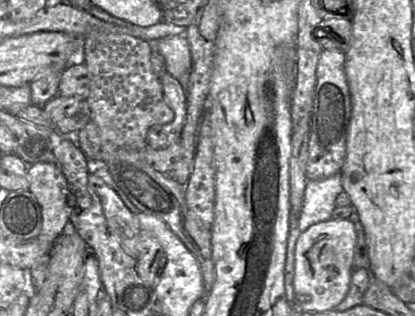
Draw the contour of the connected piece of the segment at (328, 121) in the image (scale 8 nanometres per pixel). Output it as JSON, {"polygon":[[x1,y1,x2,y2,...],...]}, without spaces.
{"polygon":[[324,49,316,69,316,85,311,106,307,180,323,180,341,172,346,158,351,111,351,94,345,74,345,52]]}

